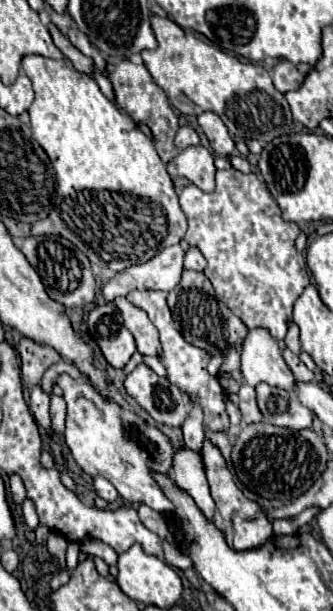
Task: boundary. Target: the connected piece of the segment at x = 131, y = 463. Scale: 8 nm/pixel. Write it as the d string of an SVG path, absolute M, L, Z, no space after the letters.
M60 375L56 383L64 391L64 399L68 405L64 439L78 467L92 477L106 477L128 503L146 503L158 513L174 511L172 501L150 477L150 469L162 473L172 471L172 445L168 437L156 427L150 427L130 409L102 399L86 381L72 379L70 375Z

